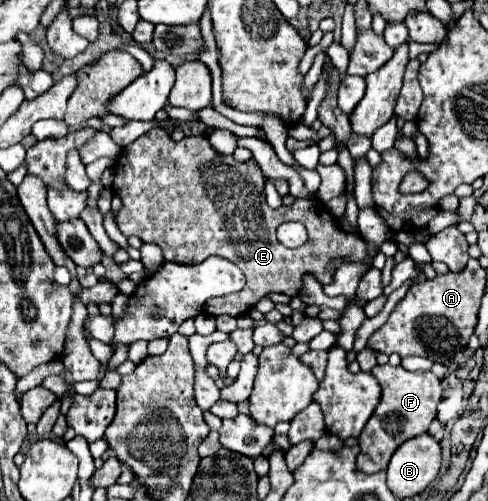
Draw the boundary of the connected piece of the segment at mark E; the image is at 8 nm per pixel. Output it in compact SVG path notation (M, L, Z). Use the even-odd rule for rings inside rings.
M154 127L154 129L150 129L148 133L144 133L142 137L138 137L134 143L130 143L128 147L122 149L122 155L120 155L118 161L116 161L114 173L116 173L116 179L114 179L114 185L112 185L112 187L114 187L114 193L118 193L120 199L122 199L122 209L116 213L116 225L118 225L118 229L122 231L122 235L126 235L126 237L136 235L136 237L140 237L144 243L156 243L156 245L164 251L164 259L166 259L166 261L172 261L183 265L202 263L202 261L204 261L206 257L210 257L210 255L218 255L218 257L224 257L224 259L228 259L228 261L238 261L239 268L246 273L246 279L248 279L246 289L242 289L240 293L226 295L226 297L210 299L210 301L204 305L204 311L206 311L208 315L212 315L212 317L218 317L218 315L224 315L224 313L230 313L230 315L234 315L234 317L244 315L244 313L250 311L260 299L264 299L264 297L270 295L270 293L284 293L284 295L296 297L296 295L302 291L302 287L304 287L304 283L302 283L302 277L304 277L304 275L314 275L316 281L318 281L320 285L328 285L328 283L334 281L334 273L336 273L336 269L340 267L340 263L346 263L346 261L348 261L348 263L366 261L368 267L370 267L370 261L368 261L368 245L366 245L366 241L364 241L360 235L346 233L346 231L336 223L336 217L334 217L330 211L326 211L326 205L324 205L324 203L320 203L318 199L296 199L296 201L294 201L292 205L288 205L288 207L272 209L272 207L266 203L266 195L264 195L266 177L264 177L262 169L258 167L258 163L256 163L254 159L236 161L234 155L220 155L220 153L210 145L208 137L204 137L204 135L184 137L182 141L176 143L176 141L172 141L172 139L168 137L168 133L166 133L164 129L156 129L156 127ZM286 221L300 221L300 223L308 229L308 241L306 241L302 247L298 247L298 249L288 249L288 247L284 247L284 245L276 239L276 229L278 229L278 225L280 225L280 223L286 223Z

